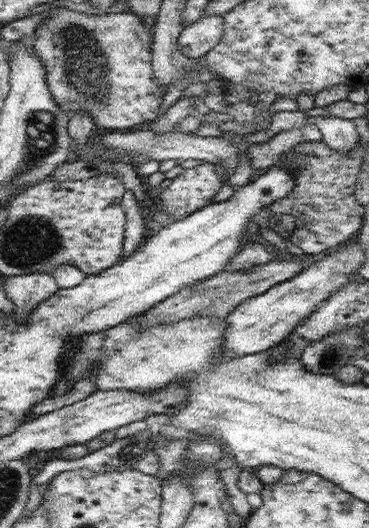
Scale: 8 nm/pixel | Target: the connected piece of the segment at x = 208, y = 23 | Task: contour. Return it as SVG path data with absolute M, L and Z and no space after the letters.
M202 16L183 28L178 39L180 50L189 58L203 57L222 39L224 33L224 17Z

